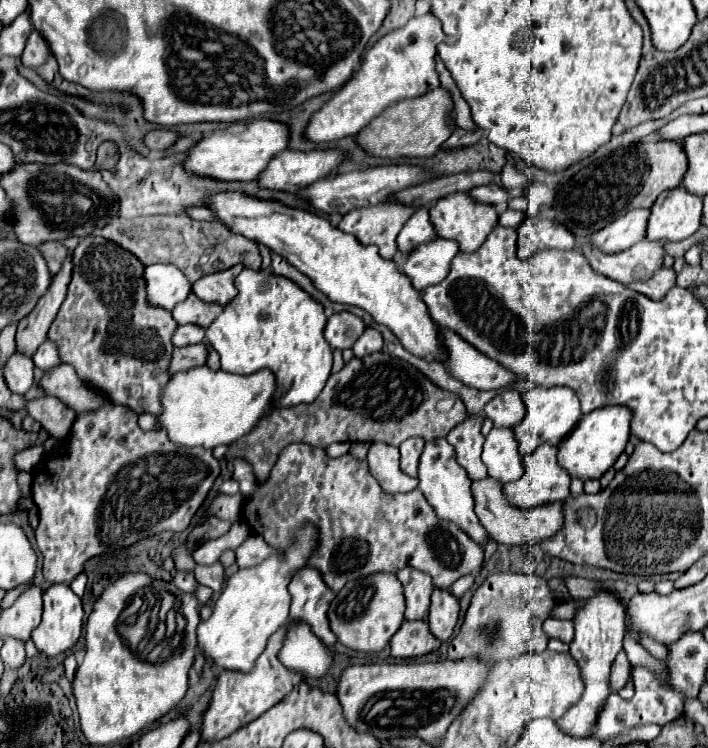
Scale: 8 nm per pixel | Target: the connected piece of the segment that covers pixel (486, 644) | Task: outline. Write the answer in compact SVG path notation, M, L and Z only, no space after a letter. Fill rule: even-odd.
M490 574L474 592L464 624L450 642L448 658L460 660L466 656L488 654L488 658L494 656L494 660L504 660L526 652L544 652L548 638L542 632L542 622L550 616L554 604L546 580L536 574Z

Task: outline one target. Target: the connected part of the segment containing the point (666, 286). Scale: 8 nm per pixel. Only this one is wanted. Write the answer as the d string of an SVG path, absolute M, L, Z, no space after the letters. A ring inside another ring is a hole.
M660 268L658 272L654 272L654 276L650 280L634 282L628 286L636 292L642 292L644 296L648 296L652 300L662 300L666 296L666 292L676 286L676 272L672 268Z

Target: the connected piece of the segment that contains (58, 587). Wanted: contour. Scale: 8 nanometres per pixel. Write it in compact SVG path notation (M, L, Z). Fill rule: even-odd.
M52 584L44 592L44 614L42 614L42 622L32 630L32 640L34 640L36 648L40 652L48 654L48 656L56 656L60 652L66 652L80 638L82 618L84 618L82 600L72 592L72 588L68 584Z

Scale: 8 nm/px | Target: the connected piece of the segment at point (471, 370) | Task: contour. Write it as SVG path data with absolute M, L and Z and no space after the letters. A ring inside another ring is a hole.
M440 328L440 332L444 332L444 348L448 348L448 360L444 360L444 366L456 380L478 390L504 388L516 380L512 372L472 348L472 344L456 336L456 332L448 328Z

